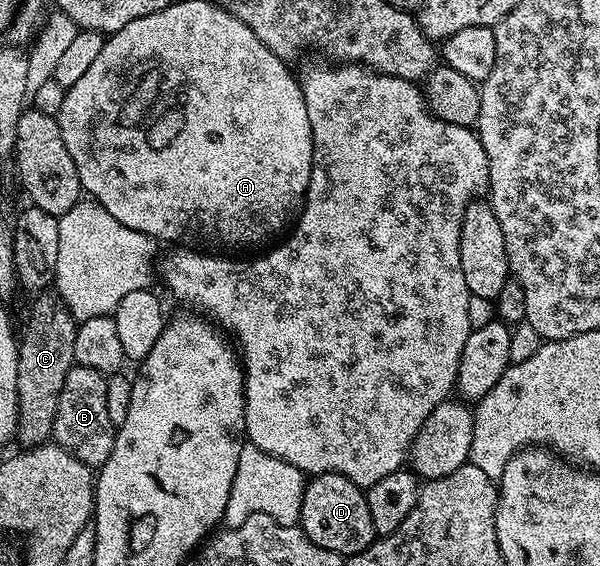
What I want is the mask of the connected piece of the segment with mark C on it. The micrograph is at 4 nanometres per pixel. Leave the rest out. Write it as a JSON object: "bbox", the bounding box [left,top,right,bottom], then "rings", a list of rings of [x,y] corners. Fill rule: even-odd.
{"bbox":[17,292,76,446],"rings":[[[39,292],[34,295],[27,327],[21,330],[19,360],[17,366],[17,396],[22,409],[19,411],[18,437],[31,438],[31,446],[42,446],[52,437],[53,420],[57,416],[57,400],[61,388],[65,388],[65,376],[76,365],[73,356],[76,320],[69,308],[54,292]],[[32,410],[35,418],[30,414]]]}

